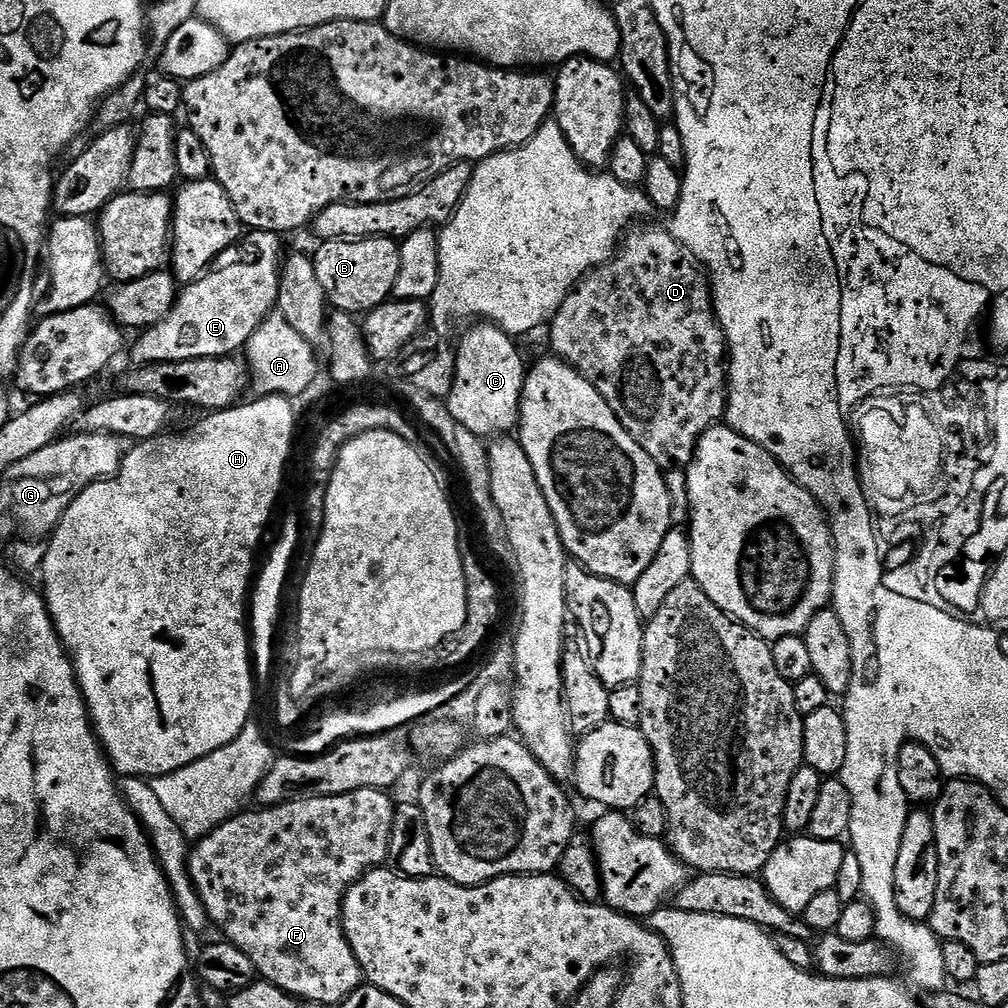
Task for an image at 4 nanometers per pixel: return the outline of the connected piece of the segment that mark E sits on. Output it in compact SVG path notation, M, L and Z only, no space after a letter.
M253 231L251 236L256 243L252 260L224 264L221 268L213 267L205 271L199 280L183 285L179 289L176 305L164 320L137 335L140 337L132 348L137 365L230 356L247 345L254 330L258 330L258 326L262 326L264 319L273 315L276 308L282 263L281 237L277 233Z

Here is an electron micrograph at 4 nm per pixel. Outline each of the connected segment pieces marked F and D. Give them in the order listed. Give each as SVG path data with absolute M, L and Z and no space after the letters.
M366 788L354 790L352 793L338 794L337 796L309 796L286 801L284 804L272 807L261 807L256 812L241 811L239 814L218 826L209 836L204 836L191 849L188 857L188 872L192 877L192 884L200 896L201 904L205 907L209 921L220 927L220 932L227 943L238 946L250 962L254 962L259 979L278 986L283 992L287 992L293 998L301 1001L322 1002L325 1006L343 1005L344 1000L354 991L361 987L362 973L358 966L358 958L354 958L354 950L350 950L350 942L344 933L344 895L348 887L359 880L365 872L381 867L388 859L388 847L390 846L390 830L394 822L394 800L391 800L387 791L379 788Z
M644 226L633 227L619 241L615 256L587 272L577 282L575 288L568 293L562 306L556 311L556 316L550 321L552 348L556 351L553 353L559 359L572 368L578 369L596 387L598 394L602 394L602 398L606 398L606 402L610 406L610 410L614 410L618 422L622 422L622 426L636 439L638 446L642 446L642 450L646 450L646 454L650 454L650 458L654 458L654 462L660 469L683 469L691 464L692 456L696 453L696 444L702 438L702 434L706 434L706 430L710 430L713 424L721 423L725 419L728 406L728 369L726 367L728 343L722 326L714 314L709 281L706 279L701 265L697 264L696 259L692 257L692 253L672 237L671 231L667 227L640 227Z

